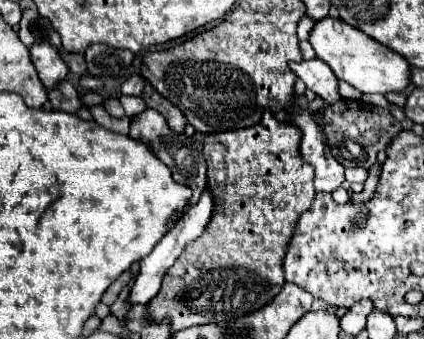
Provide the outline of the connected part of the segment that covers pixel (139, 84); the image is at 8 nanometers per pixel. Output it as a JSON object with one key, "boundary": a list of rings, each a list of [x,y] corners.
{"boundary":[[[131,75],[131,77],[123,83],[121,93],[123,93],[123,95],[141,95],[143,87],[145,87],[145,79],[143,79],[141,75]]]}

